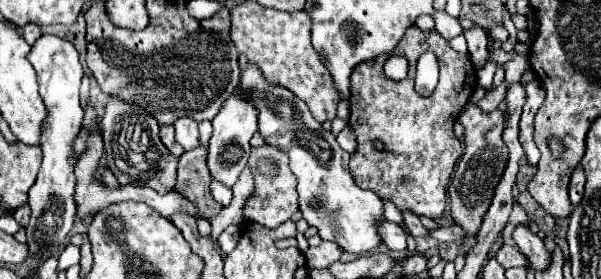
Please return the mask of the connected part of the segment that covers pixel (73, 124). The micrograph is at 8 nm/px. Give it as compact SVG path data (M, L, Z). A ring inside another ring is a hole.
M42 35L32 45L26 59L36 69L40 97L46 105L46 119L42 123L42 133L40 133L42 165L40 165L36 183L28 191L28 205L32 209L32 215L30 215L26 233L28 233L30 255L40 255L42 259L46 259L48 255L56 253L58 245L62 245L62 241L70 235L70 229L76 217L74 167L76 167L78 155L74 153L74 139L78 137L82 129L82 119L84 119L84 111L78 99L84 71L78 61L78 51L74 49L74 45L56 35Z

